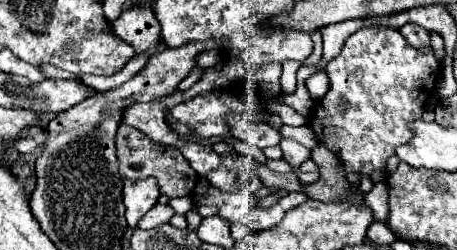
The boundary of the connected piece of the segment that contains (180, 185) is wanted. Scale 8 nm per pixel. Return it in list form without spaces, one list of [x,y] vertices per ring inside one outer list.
[[[120,124],[118,134],[116,134],[116,148],[118,148],[122,178],[138,180],[138,178],[154,176],[158,180],[158,186],[160,186],[162,194],[166,194],[170,198],[192,196],[192,192],[196,188],[196,182],[198,182],[198,174],[190,168],[190,164],[184,160],[184,156],[178,152],[178,148],[162,146],[162,144],[156,144],[156,142],[150,144],[150,138],[146,138],[146,134],[142,134],[140,130],[136,130],[128,124]]]

